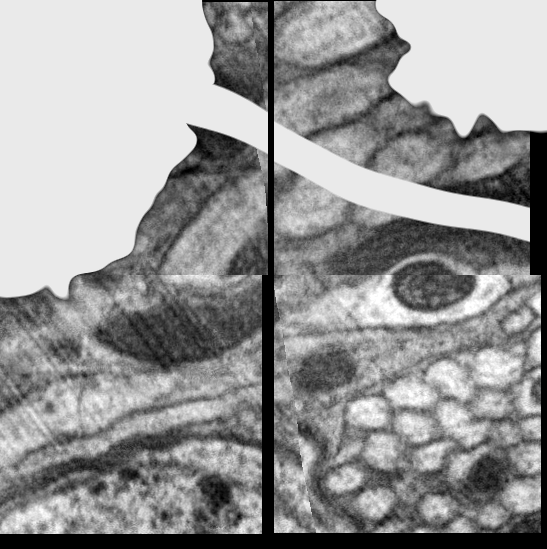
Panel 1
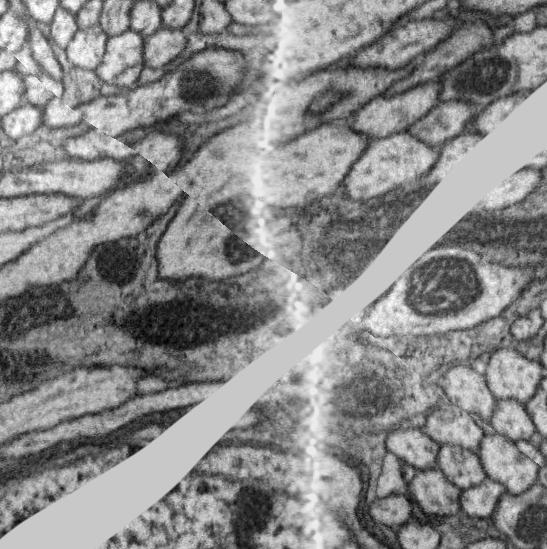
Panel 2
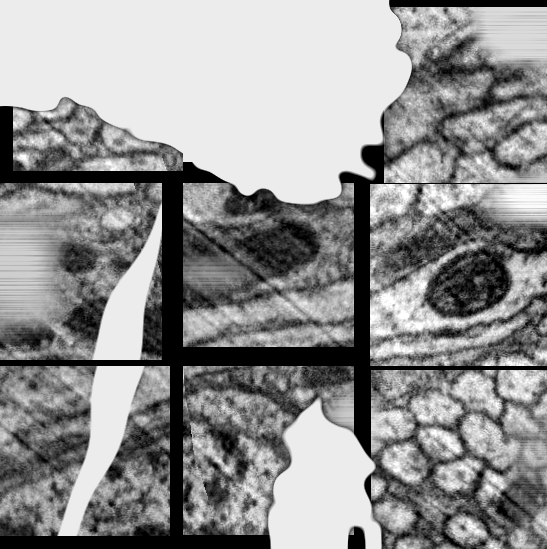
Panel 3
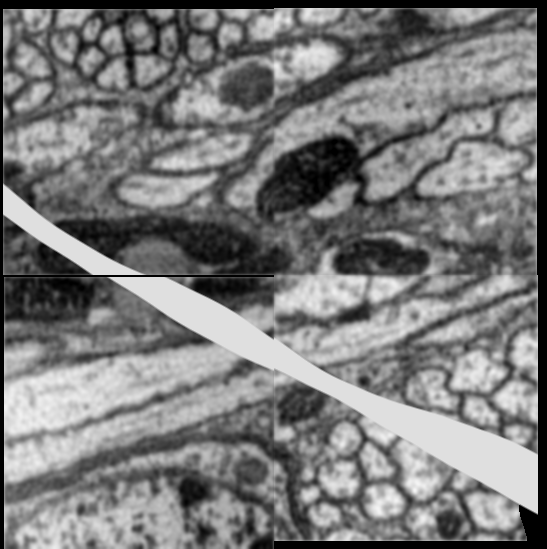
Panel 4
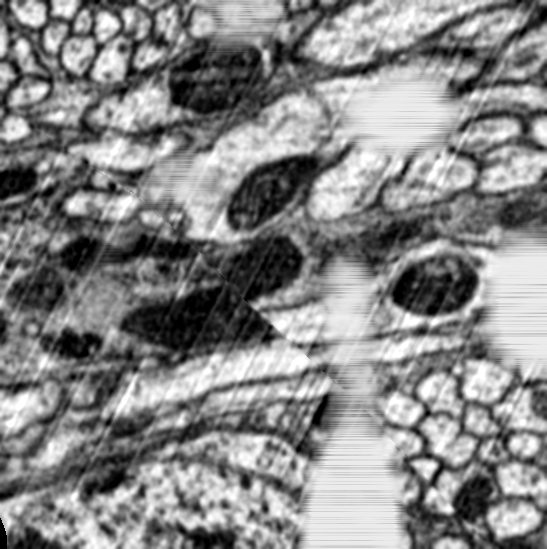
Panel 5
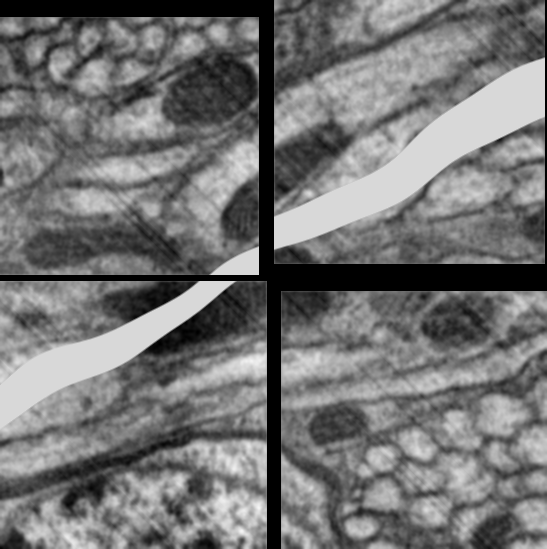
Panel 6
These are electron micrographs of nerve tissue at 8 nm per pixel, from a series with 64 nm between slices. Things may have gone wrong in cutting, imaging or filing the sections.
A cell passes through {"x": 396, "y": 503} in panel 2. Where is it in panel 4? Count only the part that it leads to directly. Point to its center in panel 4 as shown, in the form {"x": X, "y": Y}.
{"x": 327, "y": 514}

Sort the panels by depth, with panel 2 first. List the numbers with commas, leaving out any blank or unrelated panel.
2, 1, 3, 5, 6, 4

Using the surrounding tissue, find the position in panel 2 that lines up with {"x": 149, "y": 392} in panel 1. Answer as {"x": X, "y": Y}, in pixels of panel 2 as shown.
{"x": 163, "y": 376}

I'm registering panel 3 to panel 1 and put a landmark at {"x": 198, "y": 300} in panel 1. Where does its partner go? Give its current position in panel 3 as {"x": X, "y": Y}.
{"x": 200, "y": 243}

